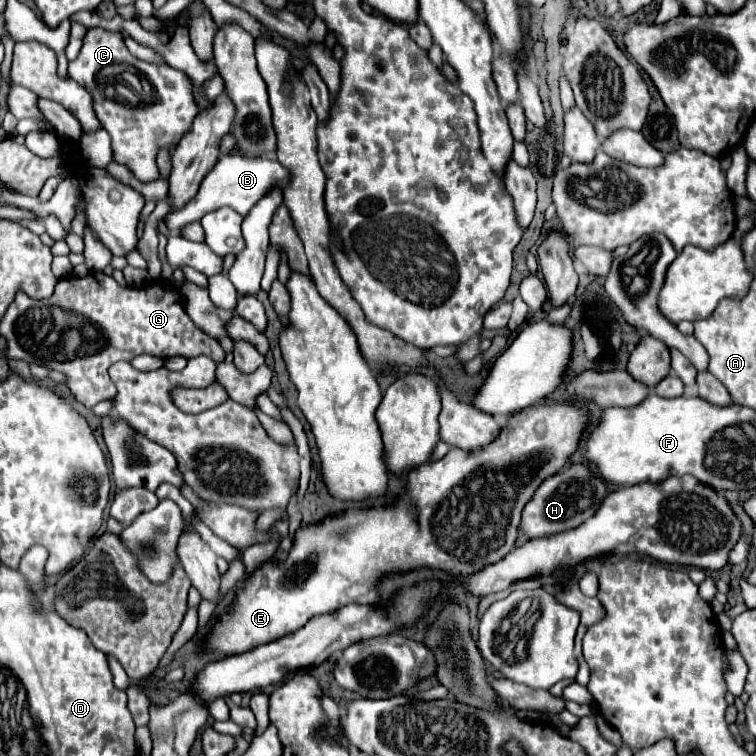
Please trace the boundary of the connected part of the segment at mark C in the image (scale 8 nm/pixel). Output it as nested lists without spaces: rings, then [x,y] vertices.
[[[89,28],[79,56],[73,62],[69,62],[69,78],[73,78],[83,88],[87,88],[89,94],[93,96],[93,106],[99,116],[99,122],[111,136],[113,160],[125,164],[133,172],[133,176],[141,182],[153,182],[159,178],[159,168],[155,162],[157,152],[161,148],[171,150],[173,146],[177,146],[179,140],[191,130],[193,118],[199,114],[199,108],[193,102],[189,78],[185,78],[185,74],[181,74],[179,70],[171,70],[165,64],[143,62],[131,56],[119,32]]]

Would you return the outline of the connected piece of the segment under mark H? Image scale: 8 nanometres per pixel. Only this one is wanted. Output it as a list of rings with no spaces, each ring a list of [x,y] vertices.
[[[571,464],[557,472],[555,476],[547,478],[535,492],[535,496],[527,502],[521,518],[521,532],[529,538],[543,538],[553,536],[565,530],[573,530],[581,526],[587,518],[595,516],[603,498],[607,496],[609,486],[603,478],[591,472],[587,464]]]

